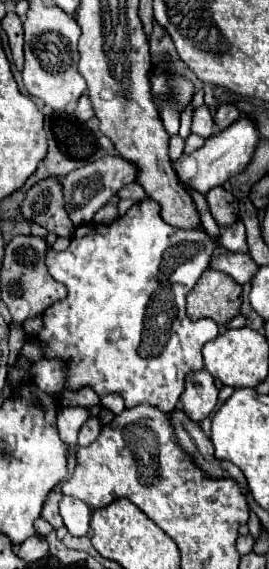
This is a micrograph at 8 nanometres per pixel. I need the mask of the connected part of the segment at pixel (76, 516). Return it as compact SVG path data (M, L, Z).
M63 496L61 504L59 504L61 516L65 526L69 528L69 534L73 536L85 536L89 532L89 522L91 522L91 508L77 498L67 498Z

